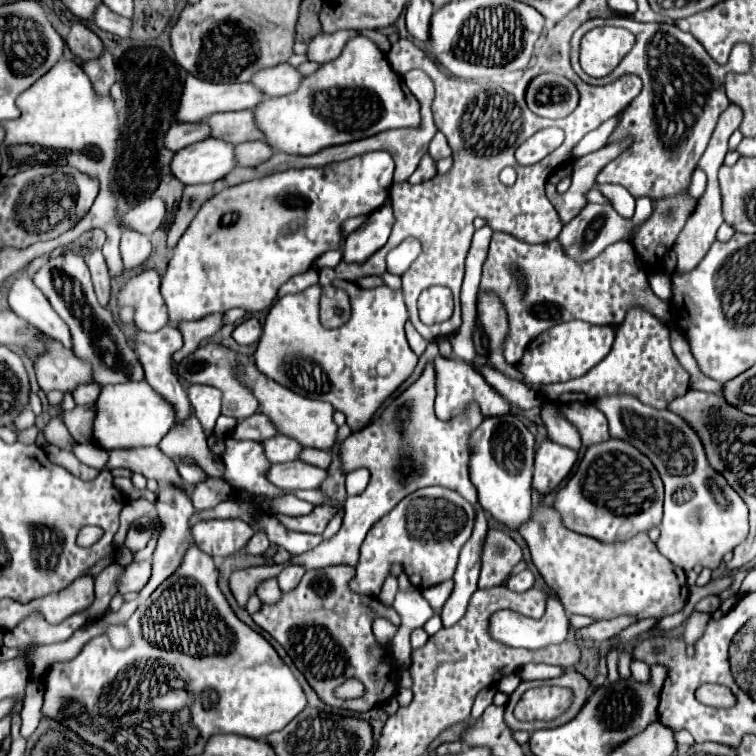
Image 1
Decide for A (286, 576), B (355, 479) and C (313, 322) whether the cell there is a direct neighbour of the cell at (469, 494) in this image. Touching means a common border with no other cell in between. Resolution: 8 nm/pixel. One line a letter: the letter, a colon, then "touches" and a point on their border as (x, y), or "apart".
A: touches (299, 563)
B: touches (367, 483)
C: touches (363, 427)

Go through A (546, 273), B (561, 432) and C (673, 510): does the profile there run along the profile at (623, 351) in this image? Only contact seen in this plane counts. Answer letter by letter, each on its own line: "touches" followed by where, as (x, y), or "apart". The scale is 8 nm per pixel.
A: touches (647, 312)
B: touches (552, 401)
C: touches (635, 398)

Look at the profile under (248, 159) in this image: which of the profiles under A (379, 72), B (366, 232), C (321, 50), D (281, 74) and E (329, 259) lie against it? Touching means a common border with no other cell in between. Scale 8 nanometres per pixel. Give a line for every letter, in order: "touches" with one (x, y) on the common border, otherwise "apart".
A: touches (270, 146)
B: apart
C: apart
D: apart
E: apart

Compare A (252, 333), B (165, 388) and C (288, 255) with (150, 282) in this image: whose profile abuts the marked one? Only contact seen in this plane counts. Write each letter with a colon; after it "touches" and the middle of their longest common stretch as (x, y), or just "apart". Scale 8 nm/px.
A: apart
B: touches (153, 331)
C: touches (164, 300)

